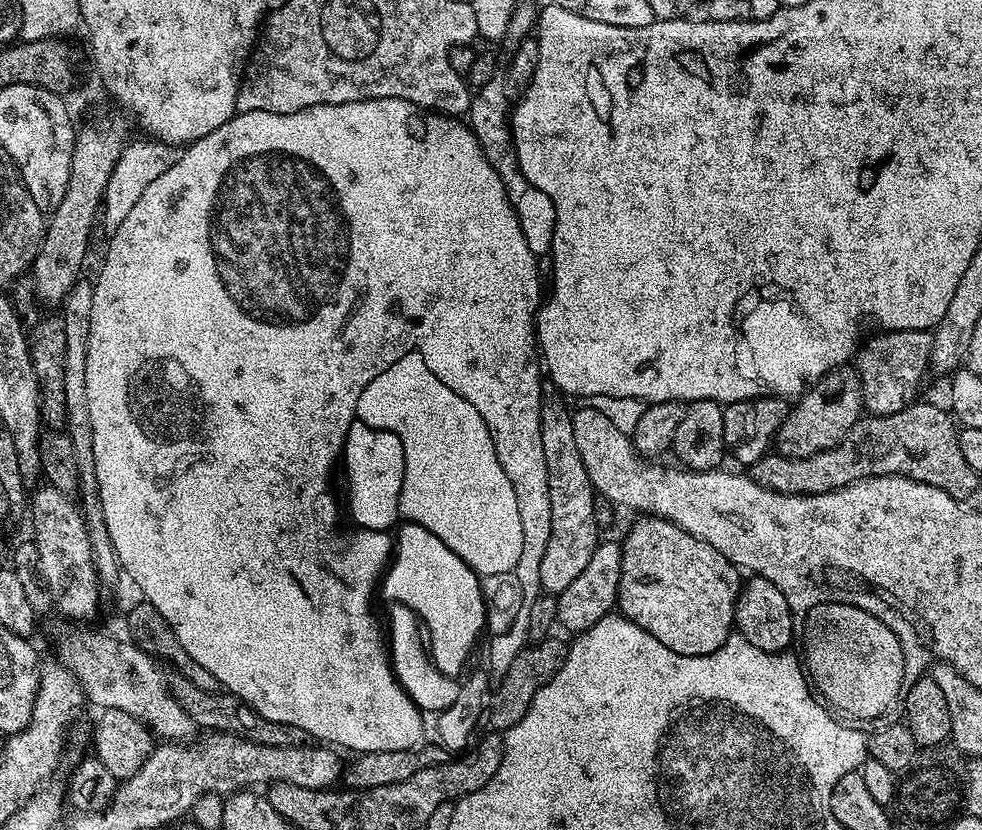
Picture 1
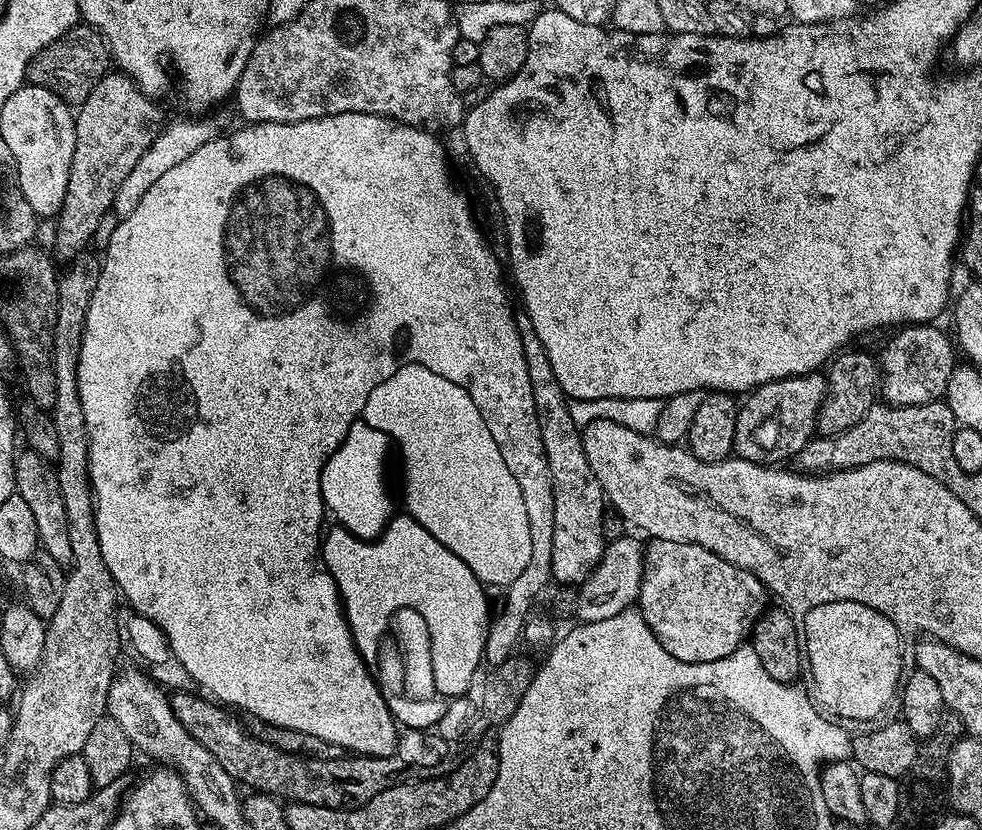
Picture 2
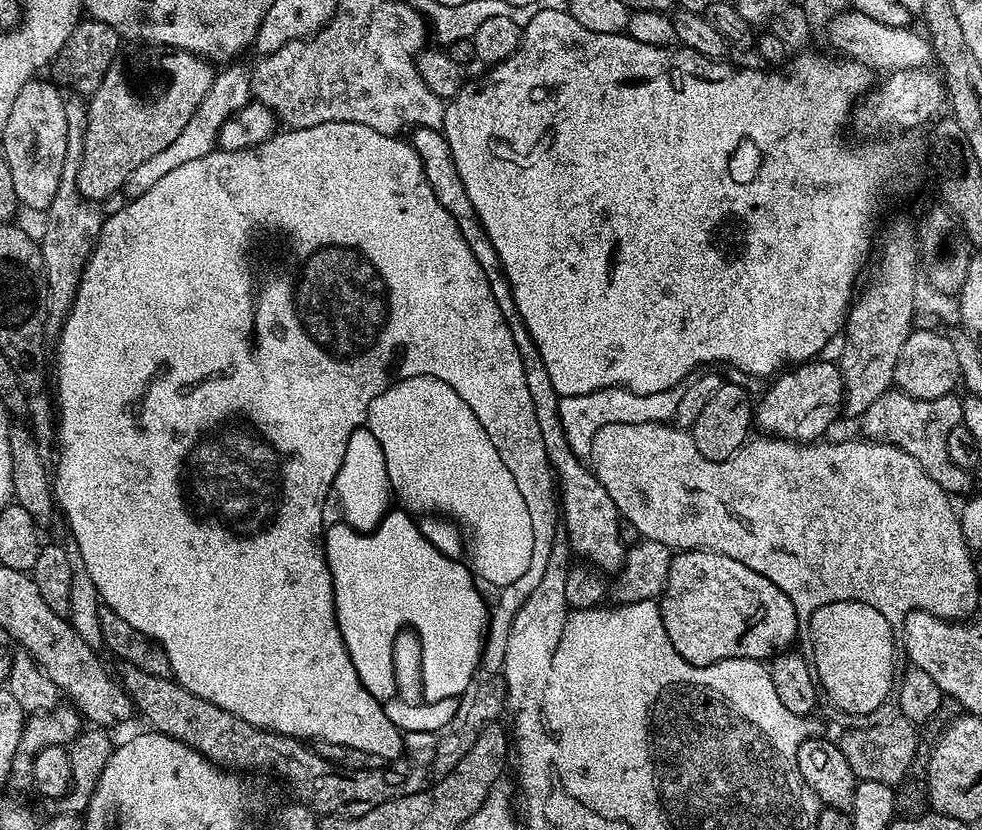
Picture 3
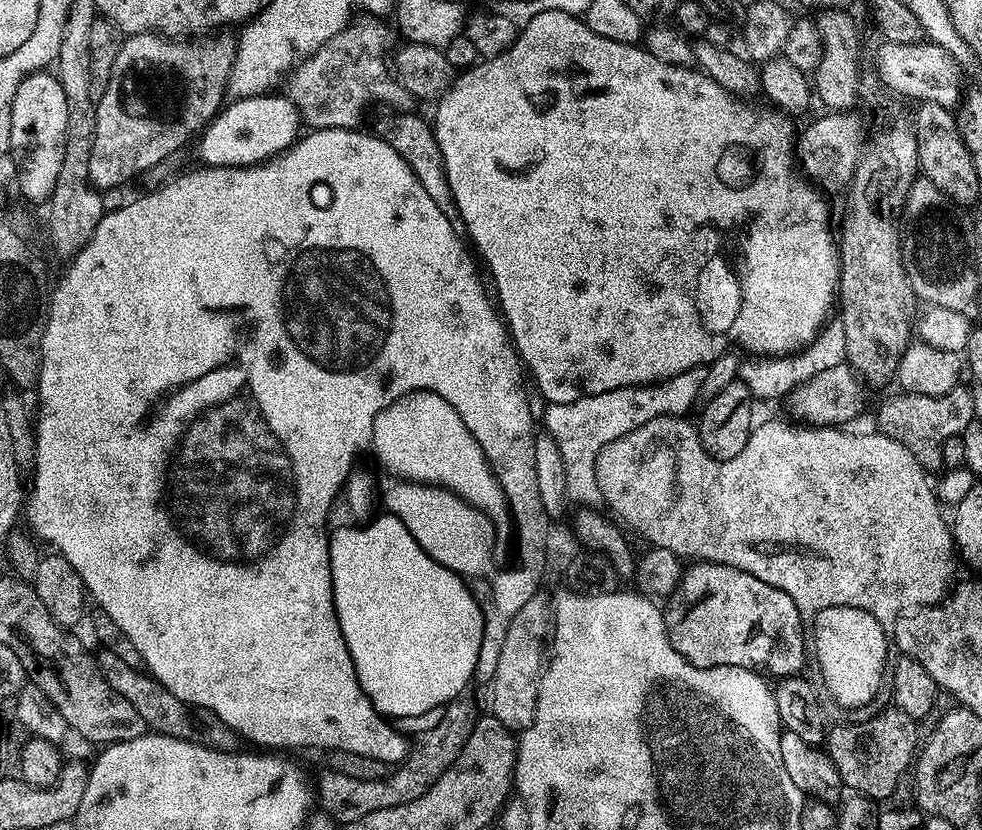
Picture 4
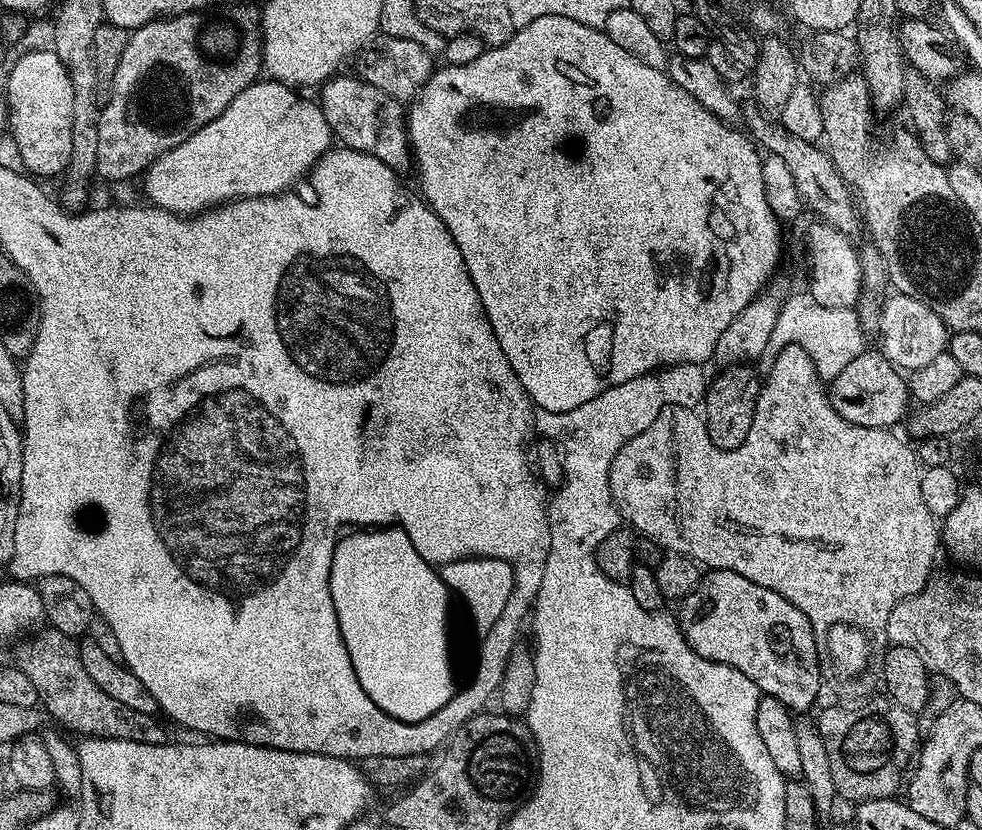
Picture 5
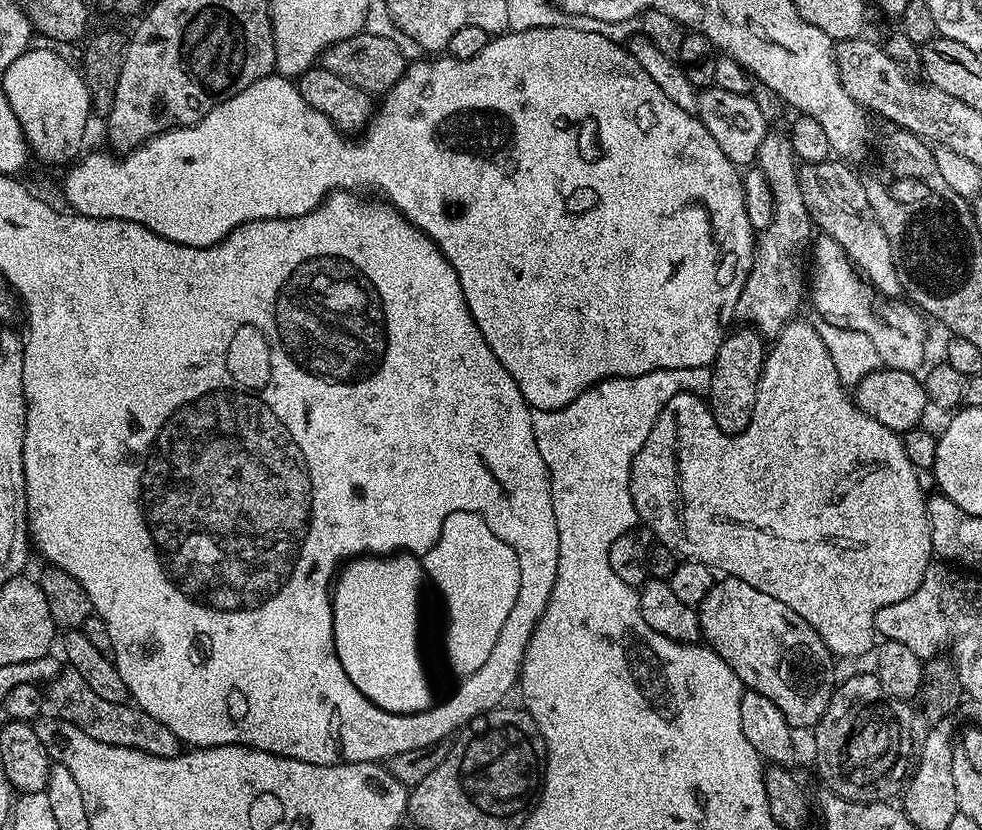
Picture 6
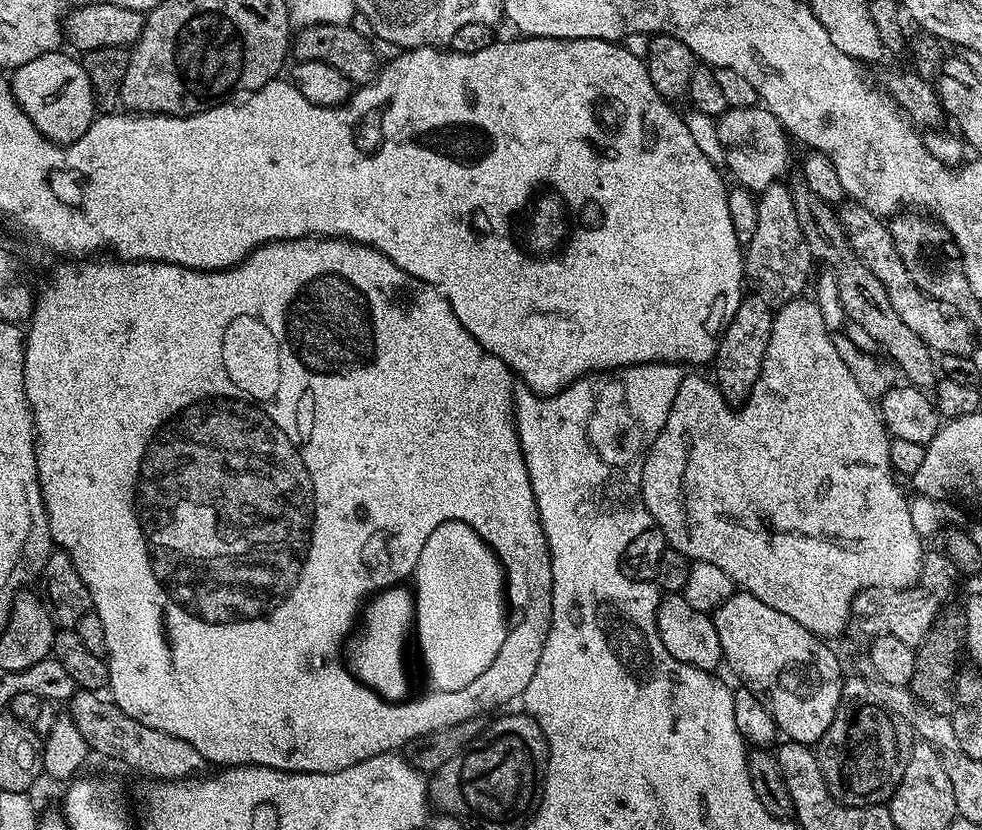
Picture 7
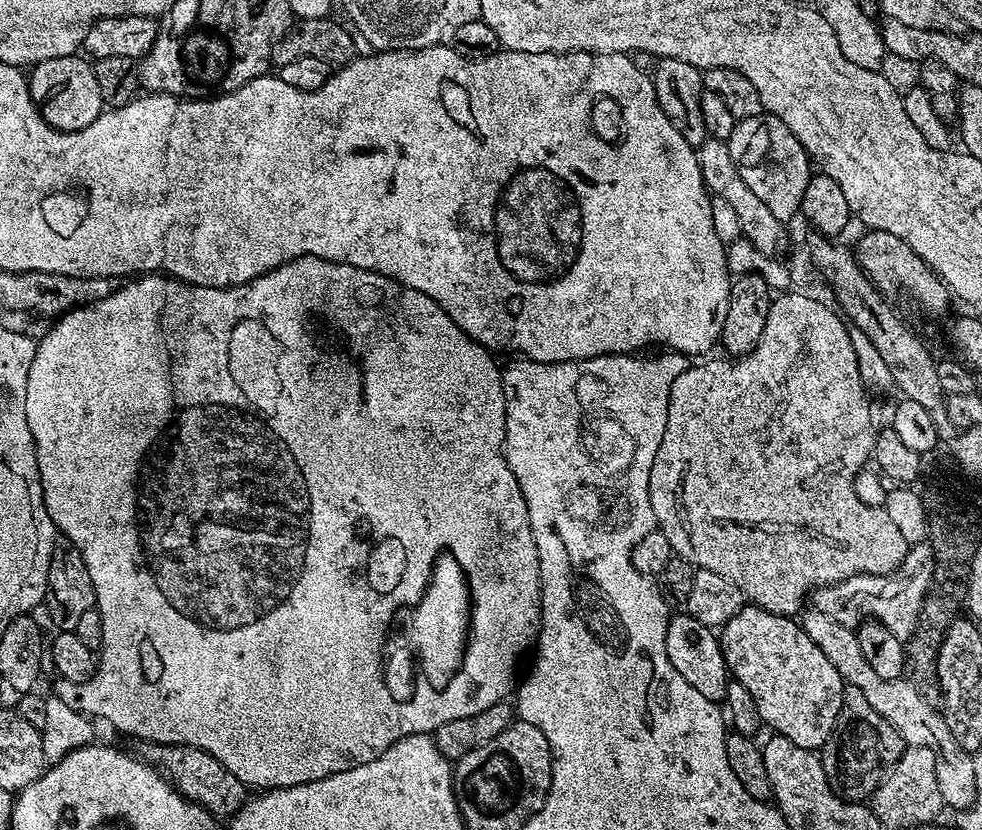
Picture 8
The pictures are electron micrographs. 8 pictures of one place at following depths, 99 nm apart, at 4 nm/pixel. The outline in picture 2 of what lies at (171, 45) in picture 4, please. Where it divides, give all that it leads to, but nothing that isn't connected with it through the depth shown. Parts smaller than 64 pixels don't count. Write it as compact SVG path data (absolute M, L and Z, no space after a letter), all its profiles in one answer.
M119 70L109 71L94 90L90 90L90 98L78 105L76 118L76 141L74 142L74 158L70 162L70 182L66 186L66 198L60 207L60 215L55 217L56 224L56 252L64 262L71 261L72 257L83 253L84 248L92 240L92 235L100 228L100 219L107 212L113 211L118 186L126 182L126 174L134 170L138 158L150 150L150 142L158 138L158 134L165 127L164 112L156 105L157 101L144 93L136 85L135 80L125 76Z

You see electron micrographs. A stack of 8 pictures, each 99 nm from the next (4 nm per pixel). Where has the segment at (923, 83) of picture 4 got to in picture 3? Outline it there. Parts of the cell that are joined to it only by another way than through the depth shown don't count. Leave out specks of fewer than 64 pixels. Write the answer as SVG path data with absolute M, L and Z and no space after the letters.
M845 10L833 18L830 27L830 40L833 40L840 48L845 48L845 53L850 54L851 59L859 60L860 63L868 65L877 73L891 74L894 72L910 72L925 67L924 63L933 59L934 53L927 35L912 32L911 27L895 28L894 26L882 26L882 22L874 22L874 18L866 18L866 14L855 10Z

